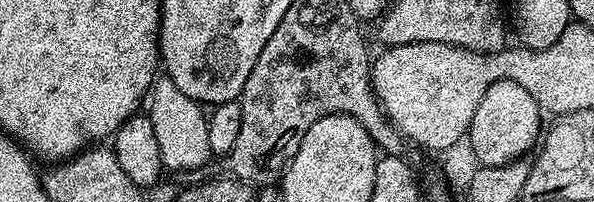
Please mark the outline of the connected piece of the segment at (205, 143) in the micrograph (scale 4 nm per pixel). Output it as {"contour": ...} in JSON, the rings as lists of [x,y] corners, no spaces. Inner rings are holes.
{"contour":[[[166,77],[156,78],[151,84],[149,103],[151,99],[151,124],[153,134],[157,137],[157,145],[161,148],[161,161],[168,172],[192,171],[198,167],[207,167],[213,156],[209,149],[209,129],[204,108],[194,99],[185,97],[177,85]]]}

